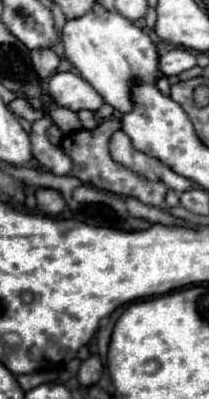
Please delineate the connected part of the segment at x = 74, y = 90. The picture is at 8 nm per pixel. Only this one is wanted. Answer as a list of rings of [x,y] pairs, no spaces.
[[[73,72],[53,74],[49,80],[49,94],[59,106],[69,108],[73,112],[79,110],[97,112],[105,104],[103,98],[79,74]]]

